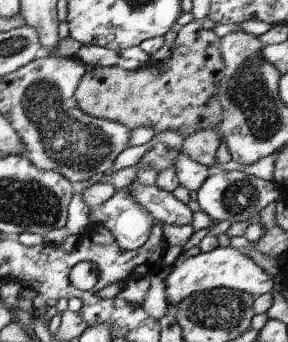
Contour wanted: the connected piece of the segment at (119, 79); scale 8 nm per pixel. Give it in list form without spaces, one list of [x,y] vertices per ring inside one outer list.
[[[193,19],[189,23],[180,27],[176,33],[174,40],[174,47],[170,48],[170,56],[162,63],[148,63],[143,67],[138,67],[136,70],[127,71],[118,67],[91,67],[82,75],[82,78],[78,81],[77,87],[74,91],[74,98],[77,107],[87,115],[108,119],[111,121],[119,122],[120,124],[126,125],[130,130],[136,127],[149,126],[155,130],[155,134],[161,130],[176,130],[183,138],[191,132],[196,132],[200,129],[214,129],[215,126],[220,122],[221,116],[223,115],[222,107],[218,102],[217,97],[217,86],[222,76],[223,64],[221,63],[221,56],[219,51],[220,39],[216,37],[213,31],[204,30],[200,27],[201,21]]]

